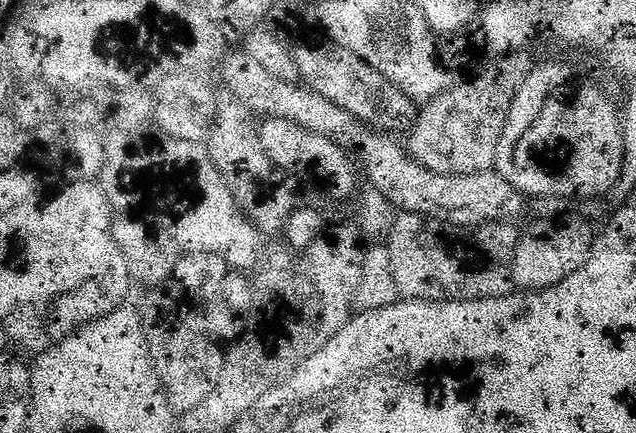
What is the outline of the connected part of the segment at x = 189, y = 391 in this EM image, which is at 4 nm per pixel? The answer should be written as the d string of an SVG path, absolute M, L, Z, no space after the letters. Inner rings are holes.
M185 252L174 266L170 278L147 293L144 304L139 305L140 321L144 327L144 337L148 353L160 379L160 385L168 399L173 413L194 410L198 402L203 402L206 394L214 390L218 374L222 374L224 353L235 341L249 311L252 294L250 280L243 271L232 268L218 254Z

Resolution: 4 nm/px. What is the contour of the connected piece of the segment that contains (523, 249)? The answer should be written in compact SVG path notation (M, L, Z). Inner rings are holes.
M565 214L554 220L536 220L533 228L521 235L518 250L514 250L512 255L513 285L520 290L545 288L554 286L554 282L562 282L566 274L574 274L574 270L578 270L592 252L594 228L588 224L591 223L579 214Z

